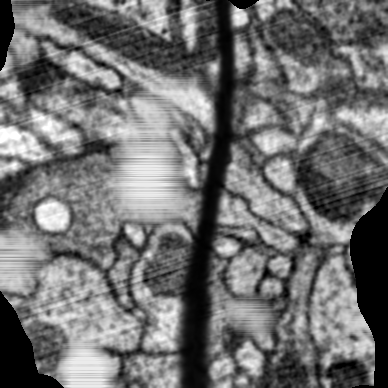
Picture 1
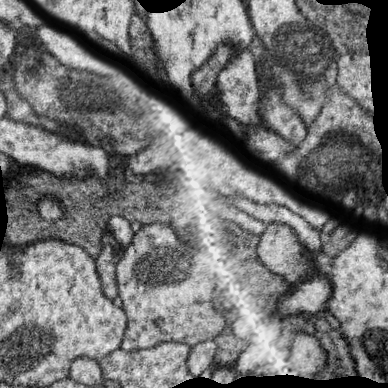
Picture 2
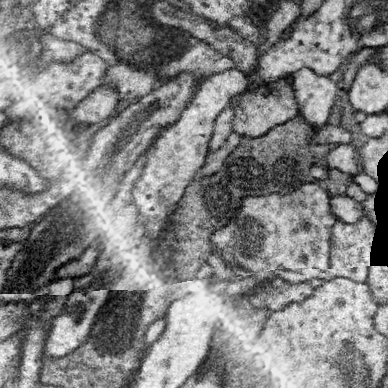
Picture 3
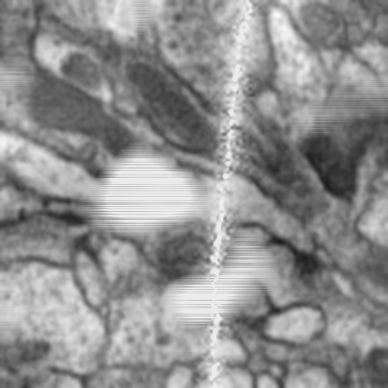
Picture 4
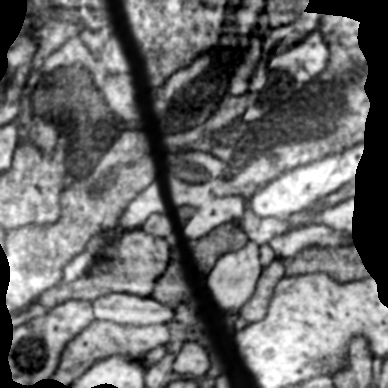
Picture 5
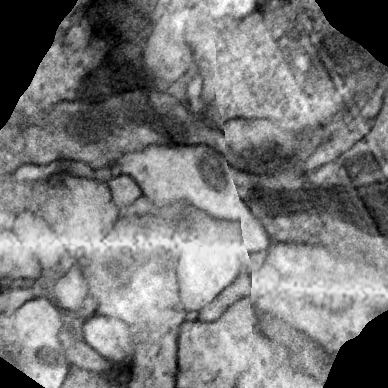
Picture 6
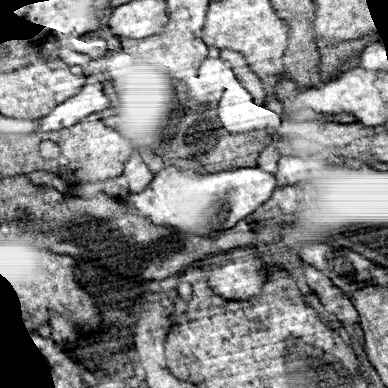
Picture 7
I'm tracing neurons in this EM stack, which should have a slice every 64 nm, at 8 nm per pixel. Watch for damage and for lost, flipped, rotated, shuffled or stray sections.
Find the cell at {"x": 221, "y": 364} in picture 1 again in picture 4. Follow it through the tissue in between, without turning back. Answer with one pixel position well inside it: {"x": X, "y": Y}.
{"x": 249, "y": 336}

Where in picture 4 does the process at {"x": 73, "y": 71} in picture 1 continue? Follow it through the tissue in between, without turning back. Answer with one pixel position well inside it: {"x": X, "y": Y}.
{"x": 68, "y": 61}

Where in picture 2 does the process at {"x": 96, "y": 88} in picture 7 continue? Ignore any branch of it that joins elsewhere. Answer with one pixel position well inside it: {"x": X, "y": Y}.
{"x": 307, "y": 300}

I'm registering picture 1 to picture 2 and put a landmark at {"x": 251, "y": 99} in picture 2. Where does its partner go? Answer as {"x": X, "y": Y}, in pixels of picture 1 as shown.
{"x": 252, "y": 79}

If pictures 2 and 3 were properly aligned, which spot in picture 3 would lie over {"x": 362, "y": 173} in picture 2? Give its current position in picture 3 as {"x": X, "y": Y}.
{"x": 148, "y": 2}

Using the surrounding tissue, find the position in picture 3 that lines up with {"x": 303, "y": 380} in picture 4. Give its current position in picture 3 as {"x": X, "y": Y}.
{"x": 370, "y": 90}

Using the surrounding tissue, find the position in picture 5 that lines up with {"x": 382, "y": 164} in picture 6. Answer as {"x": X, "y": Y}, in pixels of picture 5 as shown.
{"x": 285, "y": 75}

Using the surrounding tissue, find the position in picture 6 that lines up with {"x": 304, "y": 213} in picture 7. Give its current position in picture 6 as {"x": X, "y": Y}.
{"x": 300, "y": 217}

